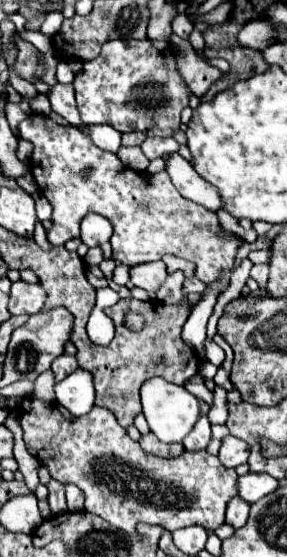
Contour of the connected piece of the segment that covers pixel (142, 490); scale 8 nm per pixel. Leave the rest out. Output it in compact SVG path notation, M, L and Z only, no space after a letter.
M27 396L21 400L17 416L29 454L35 456L57 482L75 484L77 488L81 488L81 492L85 494L85 510L101 516L119 530L133 532L137 522L161 526L169 532L193 524L203 526L205 530L217 530L225 522L227 502L237 494L235 482L238 475L233 468L225 468L217 456L211 456L205 450L183 452L181 456L169 460L145 454L139 442L131 440L127 432L119 426L117 418L107 408L99 406L93 406L91 414L69 422L57 410L55 402L43 402L35 396Z

